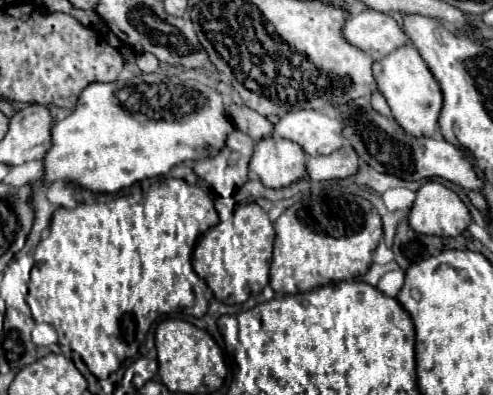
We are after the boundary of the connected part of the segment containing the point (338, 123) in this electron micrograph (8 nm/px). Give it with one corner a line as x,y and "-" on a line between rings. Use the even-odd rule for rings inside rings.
298,110
282,116
274,132
286,140
300,144
308,156
318,156
342,148
342,128
342,120
330,118
324,112

